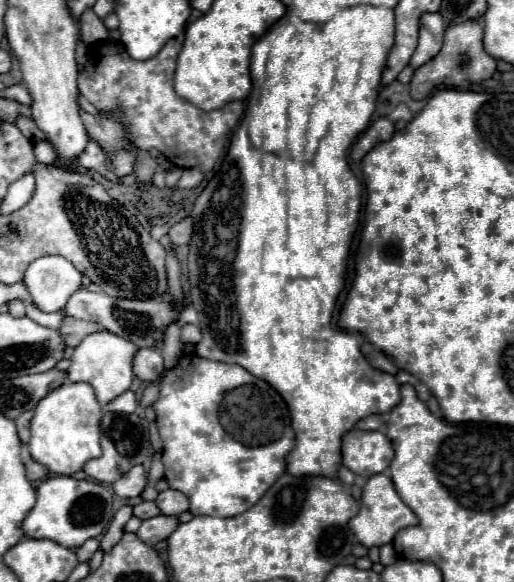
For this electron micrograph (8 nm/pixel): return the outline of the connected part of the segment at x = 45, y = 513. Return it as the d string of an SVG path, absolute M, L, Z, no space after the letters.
M66 475L48 477L38 485L36 495L38 501L22 523L22 531L30 539L50 539L66 549L76 549L88 539L102 535L114 517L112 493L96 481L74 479Z

